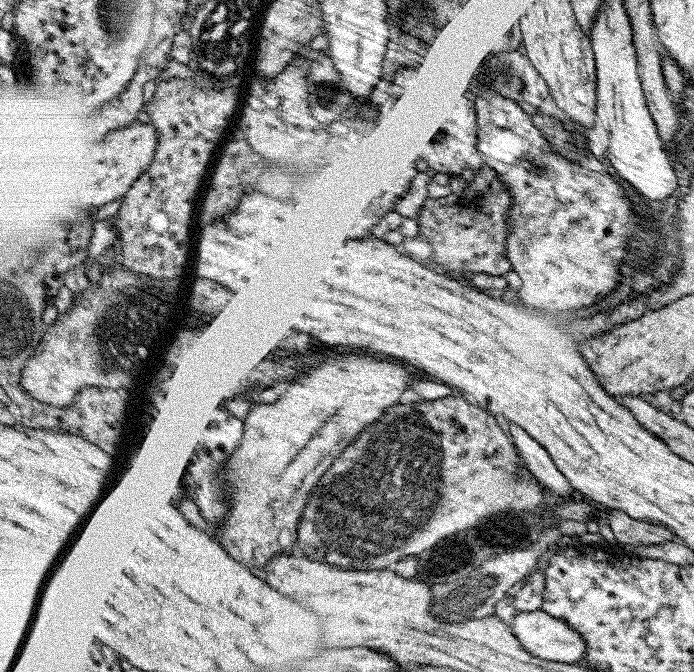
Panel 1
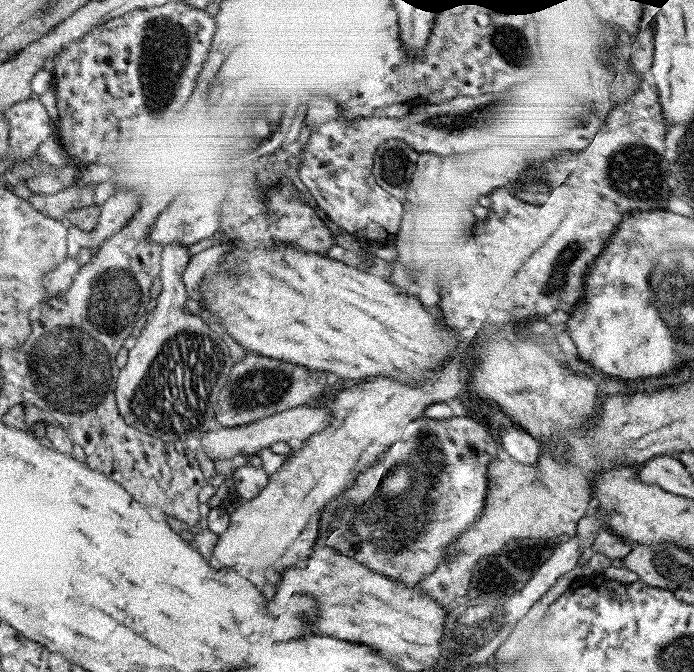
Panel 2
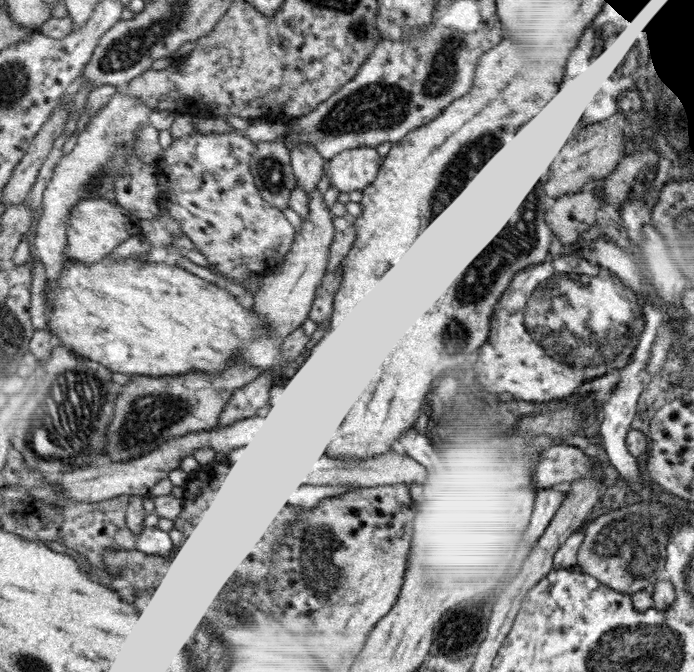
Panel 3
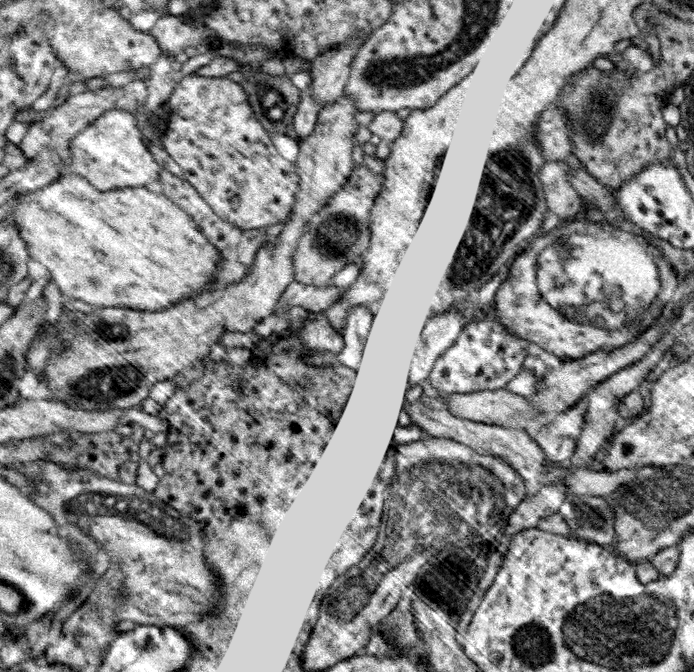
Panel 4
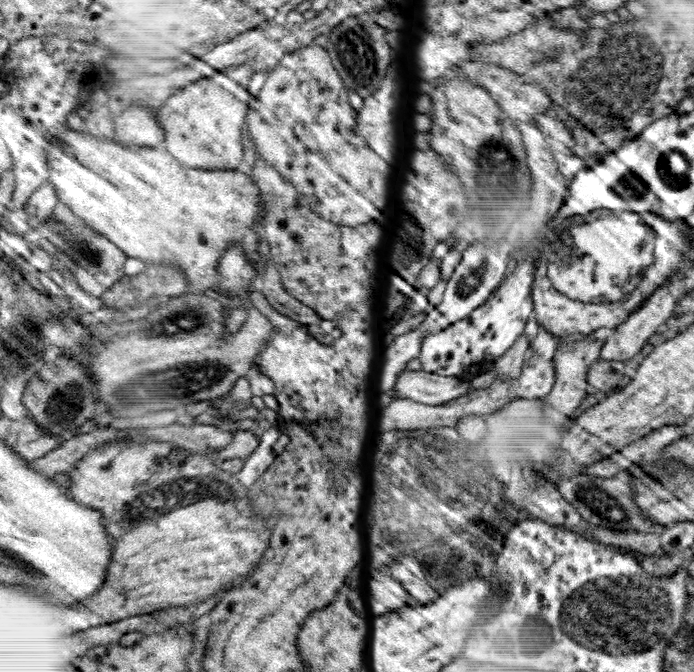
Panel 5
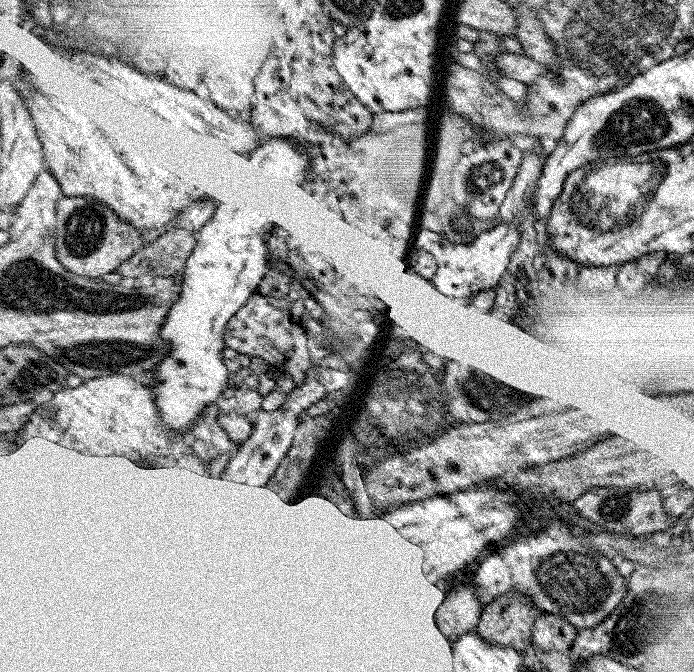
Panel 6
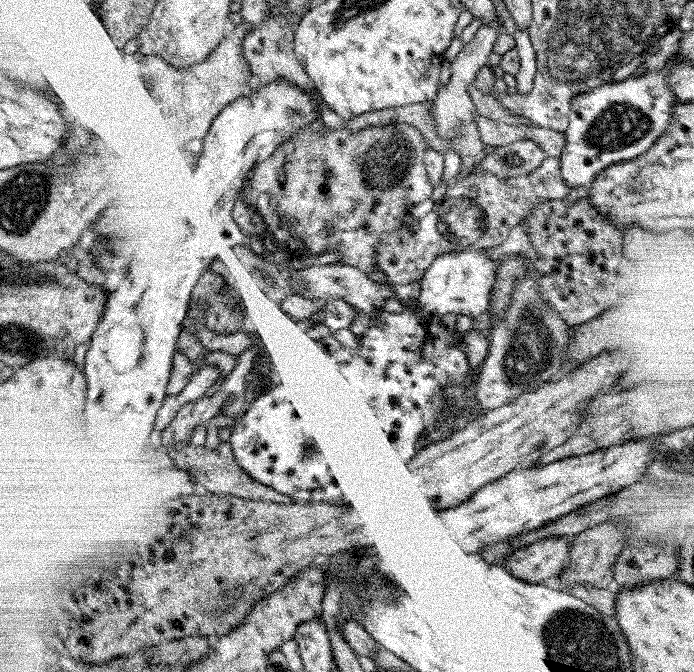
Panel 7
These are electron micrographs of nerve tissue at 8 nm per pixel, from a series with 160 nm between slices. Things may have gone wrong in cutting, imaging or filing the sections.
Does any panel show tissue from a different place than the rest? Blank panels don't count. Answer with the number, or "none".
none

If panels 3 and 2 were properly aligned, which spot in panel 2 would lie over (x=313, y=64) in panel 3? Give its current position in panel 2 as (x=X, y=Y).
(x=453, y=59)

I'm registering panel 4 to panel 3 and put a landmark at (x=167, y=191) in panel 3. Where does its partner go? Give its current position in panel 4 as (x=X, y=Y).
(x=180, y=136)

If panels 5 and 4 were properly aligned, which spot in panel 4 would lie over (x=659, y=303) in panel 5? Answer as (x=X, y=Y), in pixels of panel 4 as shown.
(x=672, y=326)

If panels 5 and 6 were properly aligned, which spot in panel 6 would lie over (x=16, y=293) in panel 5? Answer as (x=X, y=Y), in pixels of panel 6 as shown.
(x=11, y=268)

